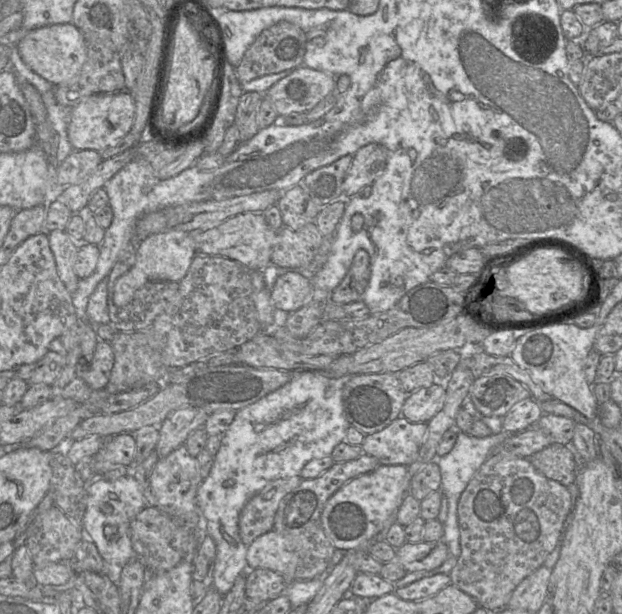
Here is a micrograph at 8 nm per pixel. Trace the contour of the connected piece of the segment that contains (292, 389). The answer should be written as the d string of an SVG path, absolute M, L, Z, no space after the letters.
M310 370L293 372L285 385L237 411L233 422L223 433L212 469L197 492L197 506L206 520L207 535L212 537L216 545L213 587L221 595L225 596L231 591L236 580L249 570L246 558L248 546L242 542L239 533L239 515L247 501L274 480L300 476L310 460L331 456L333 449L345 440L346 431L351 426L345 417L342 402L348 378L330 378Z

